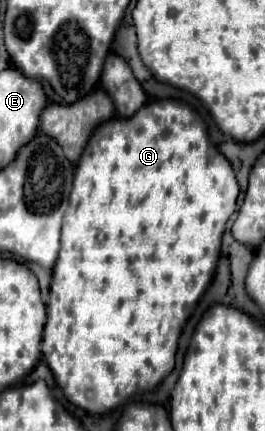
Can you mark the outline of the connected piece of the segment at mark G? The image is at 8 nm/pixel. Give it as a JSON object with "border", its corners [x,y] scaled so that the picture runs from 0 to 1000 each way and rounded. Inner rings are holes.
{"border":[[[585,232],[540,246],[502,274],[487,278],[411,278],[381,288],[298,381],[283,394],[283,418],[275,418],[275,445],[260,464],[260,483],[238,506],[238,538],[230,538],[230,585],[215,599],[215,613],[200,622],[200,654],[192,654],[192,691],[177,705],[177,752],[170,752],[170,775],[155,794],[155,817],[170,826],[177,849],[192,854],[208,886],[223,891],[230,910],[245,923],[283,937],[291,947],[313,947],[343,961],[404,961],[464,942],[494,919],[562,910],[592,900],[660,854],[660,817],[668,817],[668,794],[691,766],[691,752],[721,733],[736,705],[751,701],[758,682],[789,664],[811,613],[826,603],[834,585],[834,548],[849,534],[849,515],[887,487],[887,464],[902,455],[894,441],[894,418],[879,404],[879,390],[864,371],[789,329],[774,288],[751,283],[743,265],[691,237],[675,232]]]}

